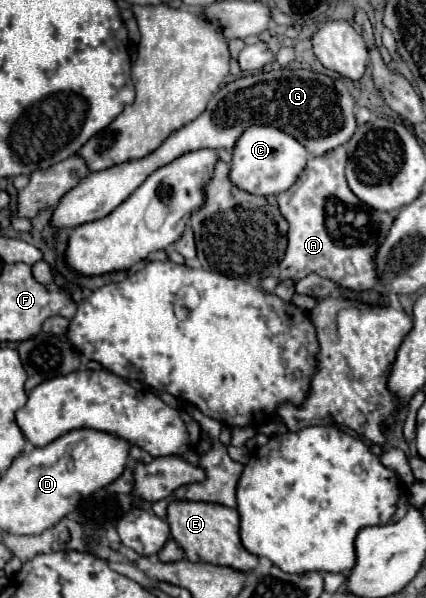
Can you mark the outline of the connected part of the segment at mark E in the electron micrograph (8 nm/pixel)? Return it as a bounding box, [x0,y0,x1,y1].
[168,501,258,573]

